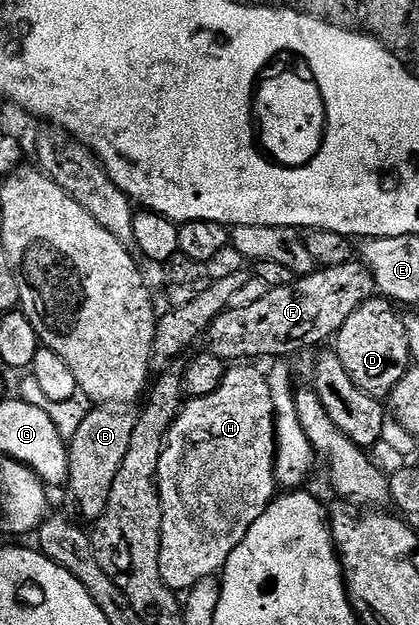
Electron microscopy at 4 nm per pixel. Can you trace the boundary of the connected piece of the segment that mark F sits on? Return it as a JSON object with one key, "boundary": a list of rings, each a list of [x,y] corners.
{"boundary":[[[351,262],[344,266],[318,268],[306,276],[299,276],[288,286],[271,288],[264,294],[264,298],[256,298],[243,308],[227,308],[211,322],[204,333],[205,351],[225,362],[246,362],[249,356],[278,356],[274,358],[288,358],[293,352],[302,352],[305,348],[314,348],[326,339],[337,337],[338,331],[348,322],[348,318],[361,306],[365,300],[375,299],[376,289],[374,279],[365,264]]]}

